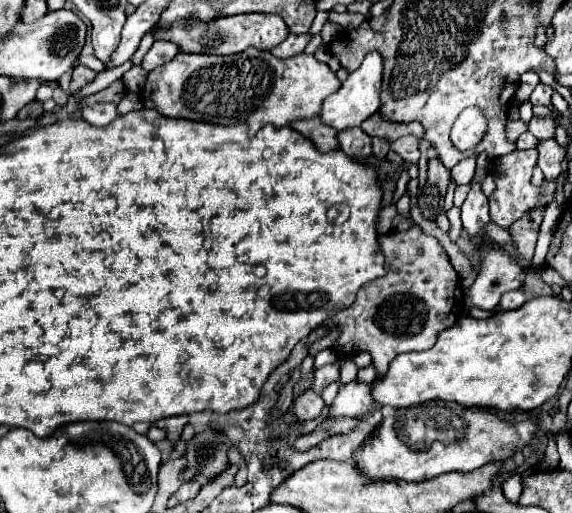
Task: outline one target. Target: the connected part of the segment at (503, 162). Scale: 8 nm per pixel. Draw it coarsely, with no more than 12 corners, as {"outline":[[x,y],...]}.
{"outline":[[536,149],[494,157],[490,217],[510,227],[548,207],[556,185],[532,185]]}

